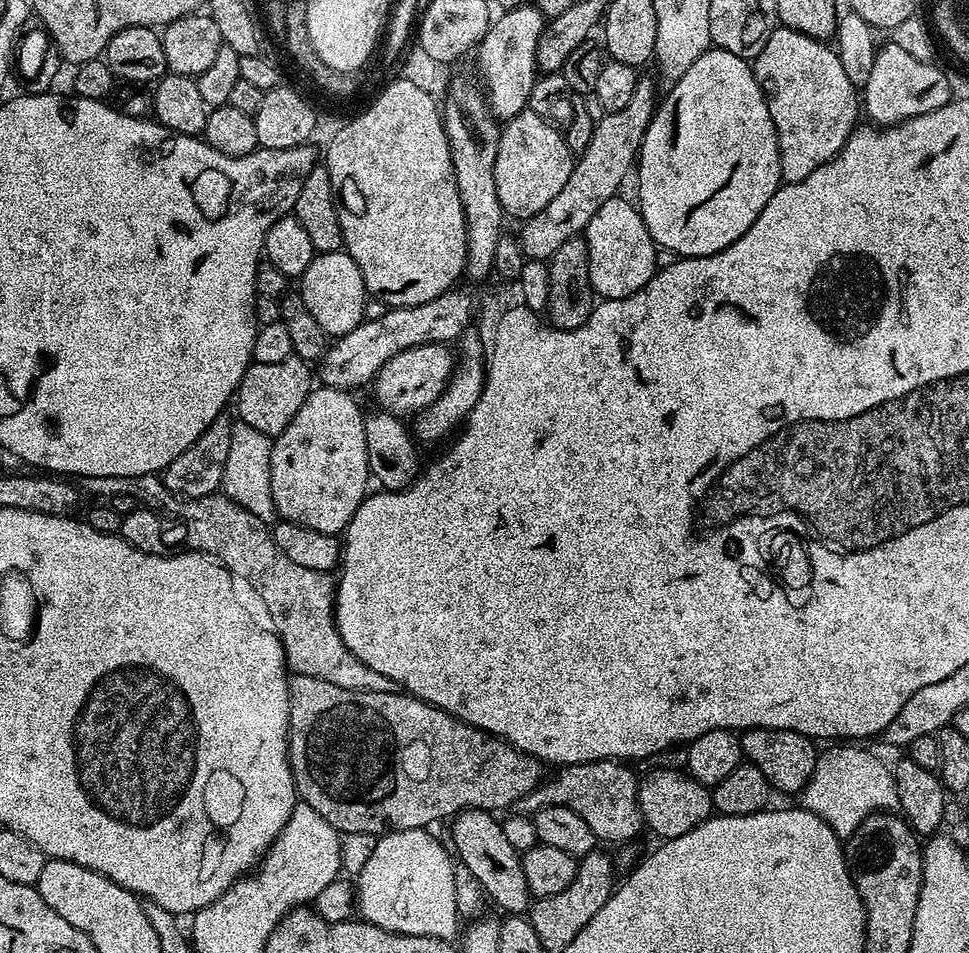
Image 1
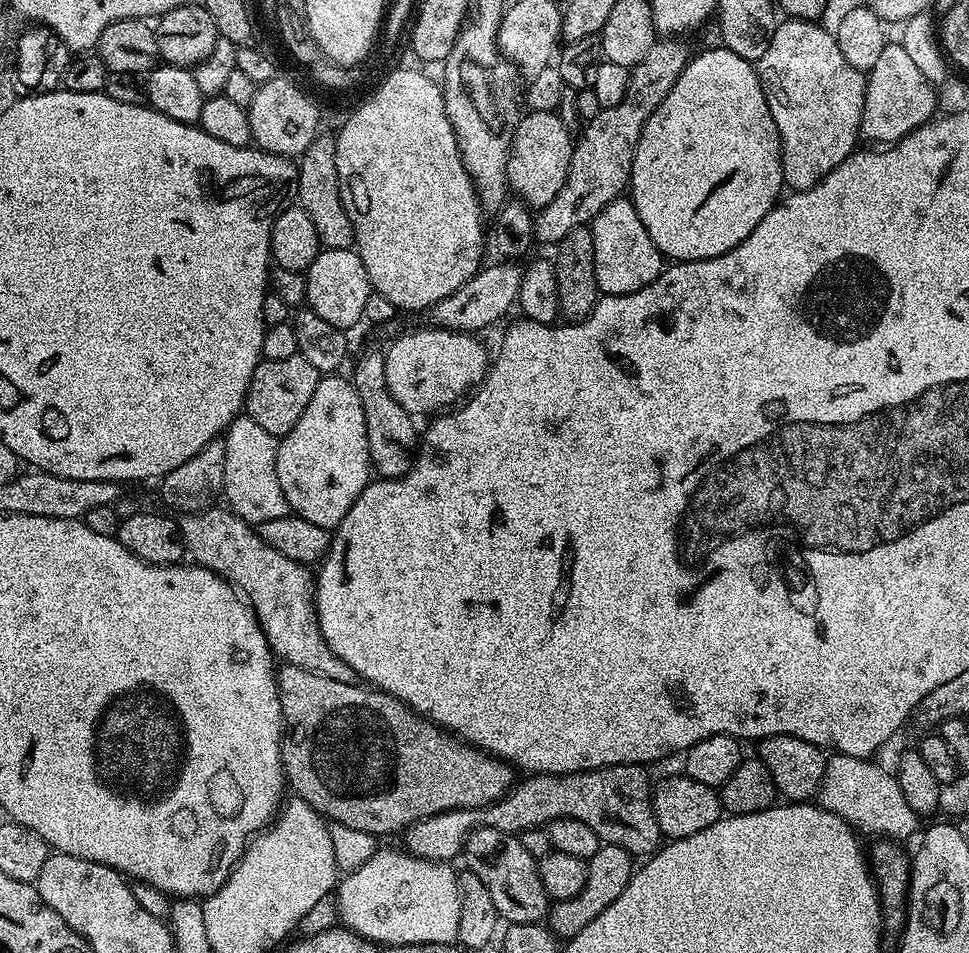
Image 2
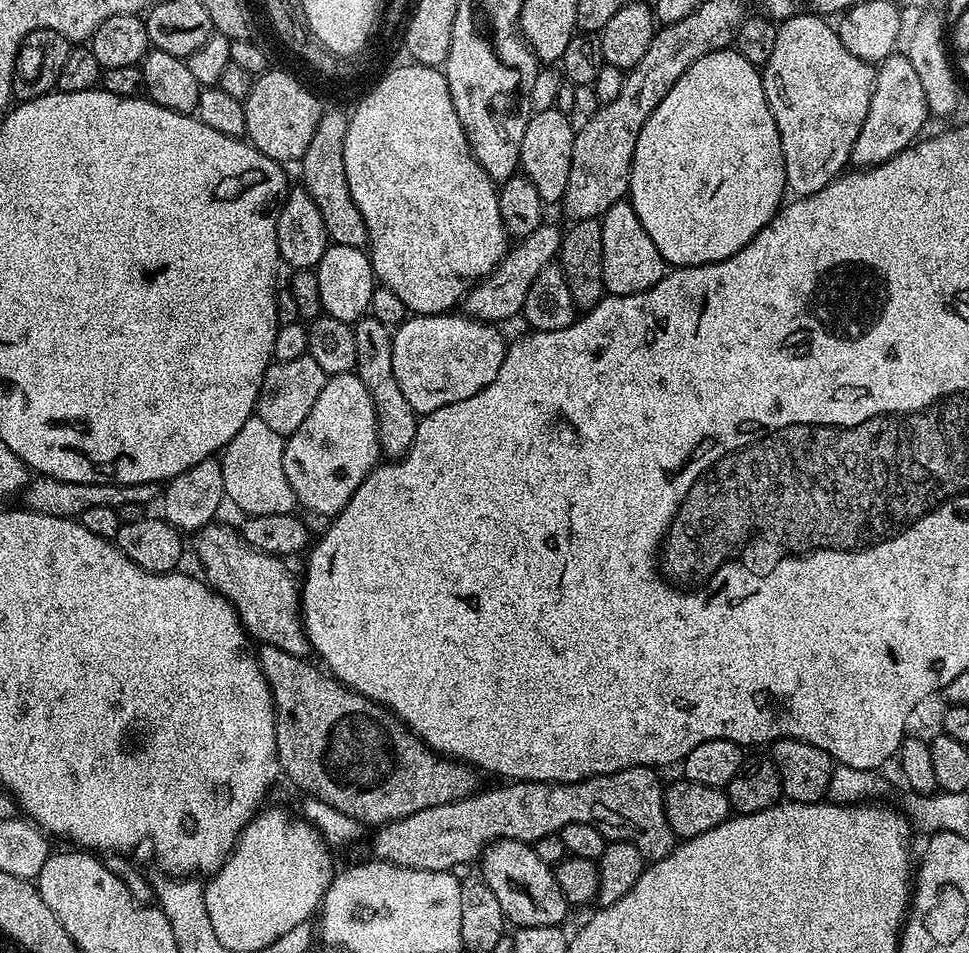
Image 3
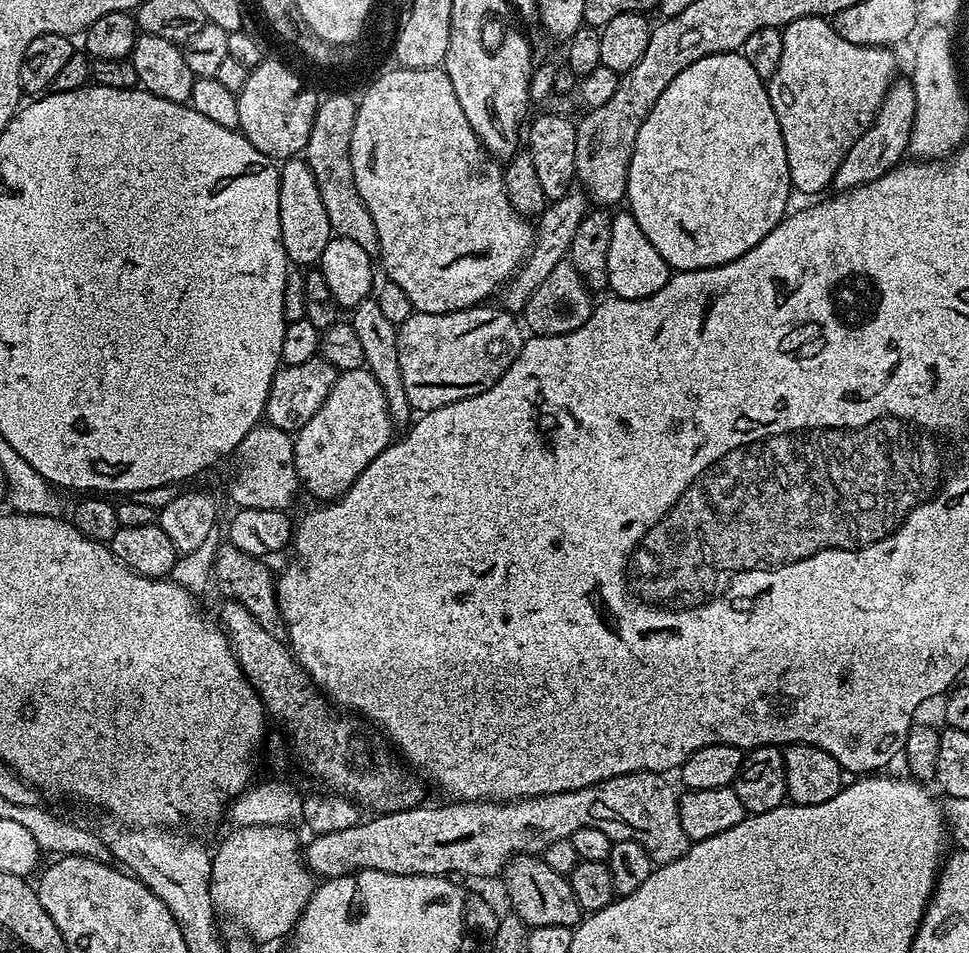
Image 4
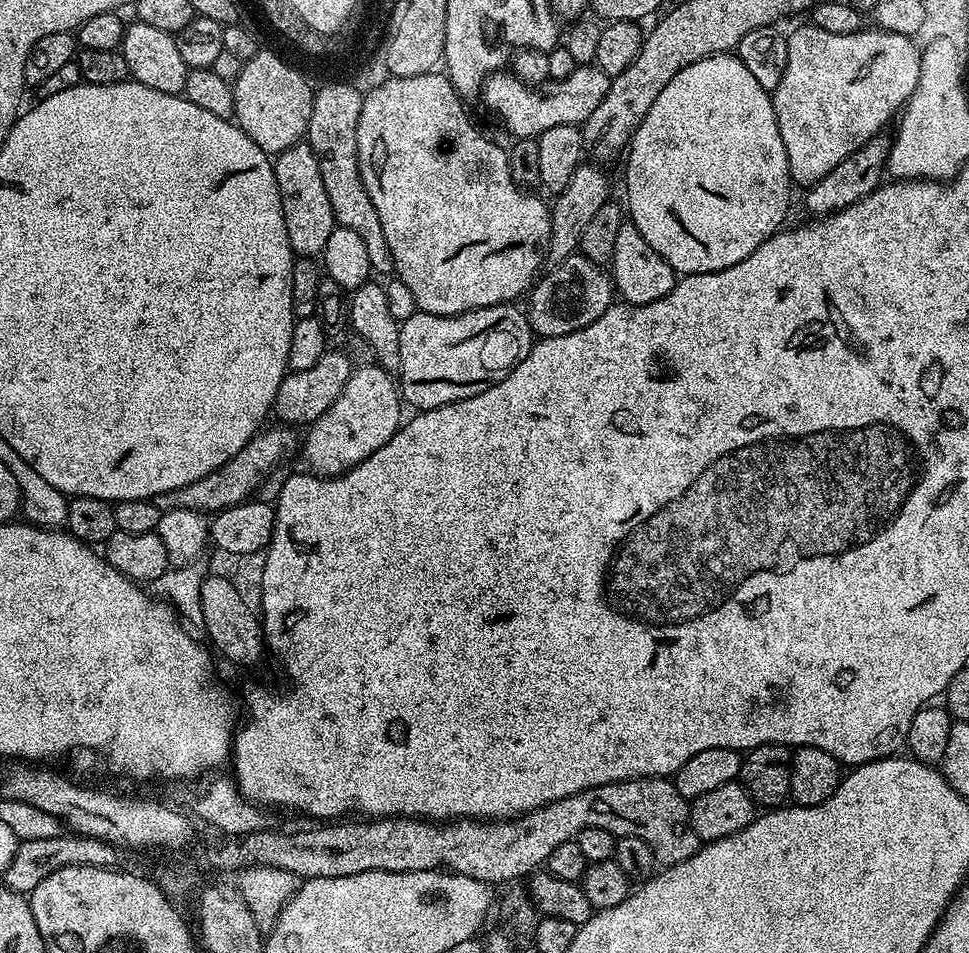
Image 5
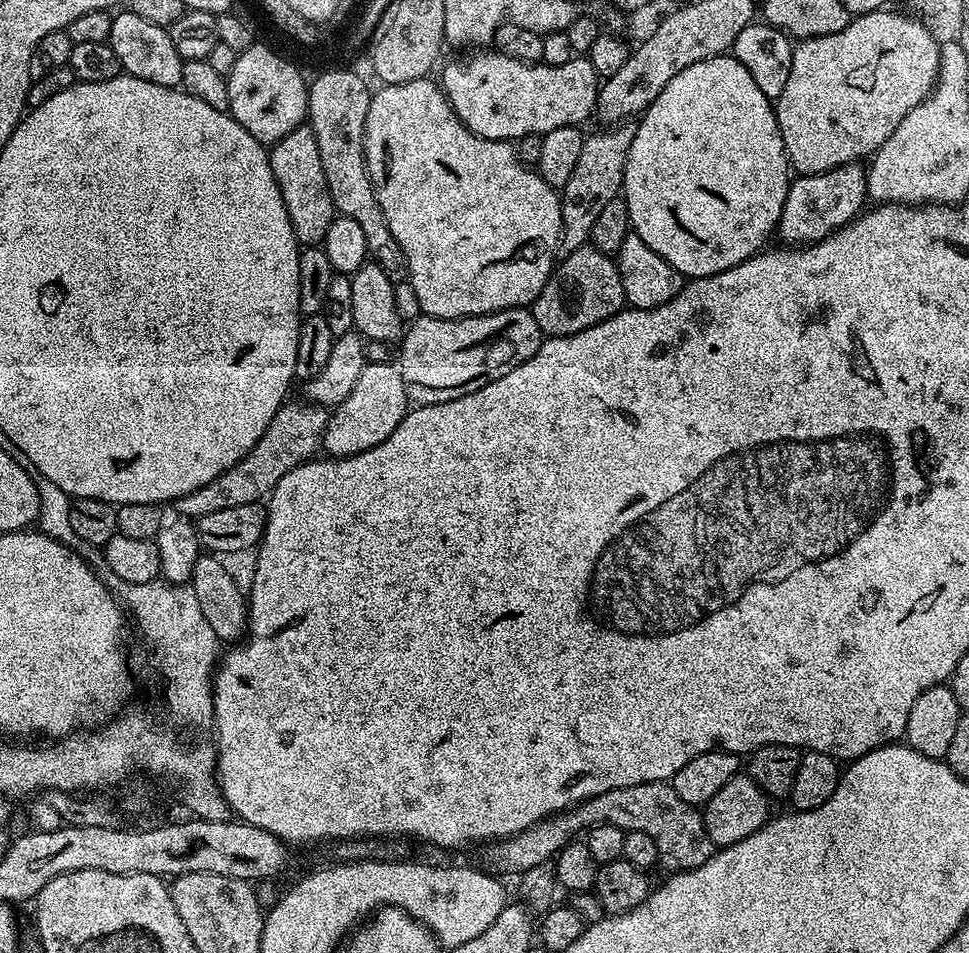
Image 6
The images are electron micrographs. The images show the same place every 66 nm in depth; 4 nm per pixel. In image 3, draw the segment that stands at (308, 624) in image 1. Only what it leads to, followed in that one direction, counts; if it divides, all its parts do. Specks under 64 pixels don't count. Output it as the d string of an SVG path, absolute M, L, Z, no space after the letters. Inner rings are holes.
M220 523L207 524L194 536L196 556L204 567L207 583L235 606L241 624L253 641L278 646L278 650L286 650L286 654L307 657L310 645L300 615L301 585L284 565L287 563L279 556L271 556L250 546L237 529L235 532Z

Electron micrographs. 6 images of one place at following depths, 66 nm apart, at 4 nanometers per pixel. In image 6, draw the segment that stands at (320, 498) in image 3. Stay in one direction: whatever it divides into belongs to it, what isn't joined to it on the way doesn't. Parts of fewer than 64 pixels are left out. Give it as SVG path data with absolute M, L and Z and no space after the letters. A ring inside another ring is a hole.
M365 363L362 374L358 374L358 386L350 390L350 398L339 404L328 417L324 431L323 451L329 457L353 456L362 454L390 438L410 411L410 401L399 367L395 363Z

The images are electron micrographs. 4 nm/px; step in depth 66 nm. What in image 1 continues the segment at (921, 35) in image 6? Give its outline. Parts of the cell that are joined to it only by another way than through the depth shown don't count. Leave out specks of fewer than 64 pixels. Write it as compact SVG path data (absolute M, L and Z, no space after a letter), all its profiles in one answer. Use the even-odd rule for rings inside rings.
M783 26L766 38L766 46L752 64L752 73L764 91L774 122L780 147L780 179L784 184L802 182L818 166L830 162L857 127L856 115L862 112L858 89L846 78L835 47Z

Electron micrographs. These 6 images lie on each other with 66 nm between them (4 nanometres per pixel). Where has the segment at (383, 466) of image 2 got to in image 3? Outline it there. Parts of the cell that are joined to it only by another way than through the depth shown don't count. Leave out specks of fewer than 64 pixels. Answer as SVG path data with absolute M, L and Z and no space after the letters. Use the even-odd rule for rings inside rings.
M371 314L365 315L354 325L354 341L357 350L355 373L370 390L376 421L378 422L378 442L380 451L389 461L395 462L410 450L414 442L418 414L406 402L402 390L398 387L398 378L394 378L394 358L392 357L392 332Z

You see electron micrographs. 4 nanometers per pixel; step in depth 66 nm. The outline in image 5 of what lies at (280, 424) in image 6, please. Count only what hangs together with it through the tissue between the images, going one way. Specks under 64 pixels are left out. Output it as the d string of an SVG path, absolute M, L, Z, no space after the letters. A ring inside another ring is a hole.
M279 426L280 428L268 428L256 433L252 441L230 462L218 466L206 478L198 478L198 482L190 482L190 486L182 486L178 490L170 490L166 494L158 494L154 497L156 505L160 507L161 513L170 510L194 510L205 514L215 514L221 512L223 508L229 508L235 504L243 504L245 500L255 497L260 488L260 483L291 454L297 451L298 436L296 440L297 429L292 426Z

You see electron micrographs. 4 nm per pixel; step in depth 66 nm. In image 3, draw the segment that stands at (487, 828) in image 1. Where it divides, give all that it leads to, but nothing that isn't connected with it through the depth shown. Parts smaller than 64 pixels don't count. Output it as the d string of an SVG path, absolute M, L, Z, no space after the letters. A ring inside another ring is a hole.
M514 839L496 840L484 849L480 866L481 879L494 892L505 919L513 927L558 926L564 922L570 905L558 888L551 865L544 863L532 844Z

